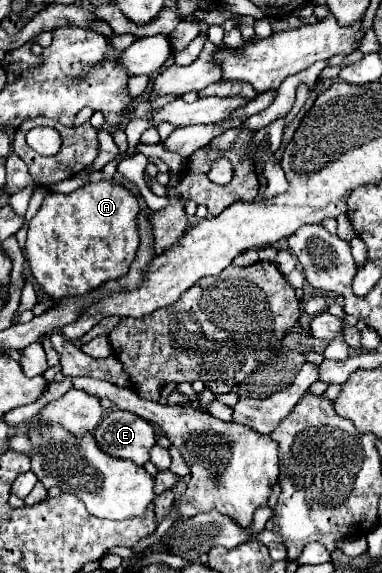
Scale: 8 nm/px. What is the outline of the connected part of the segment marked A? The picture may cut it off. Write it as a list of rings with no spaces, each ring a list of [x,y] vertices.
[[[116,162],[104,166],[104,178],[98,182],[86,182],[82,188],[72,194],[46,194],[40,210],[28,224],[28,236],[24,244],[24,256],[30,264],[32,276],[42,286],[42,290],[52,298],[70,298],[84,296],[108,280],[116,280],[128,274],[128,268],[140,246],[138,238],[138,212],[140,204],[136,196],[122,184],[116,184],[114,178]]]

